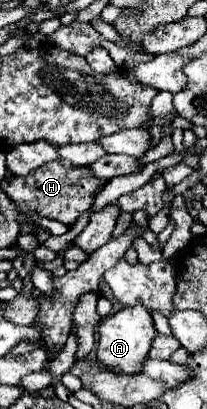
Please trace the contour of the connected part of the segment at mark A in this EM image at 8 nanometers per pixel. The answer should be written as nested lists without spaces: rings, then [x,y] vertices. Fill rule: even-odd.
[[[145,307],[121,309],[99,323],[99,345],[97,345],[97,361],[111,369],[115,375],[137,375],[147,359],[153,339],[157,337],[151,313]]]

